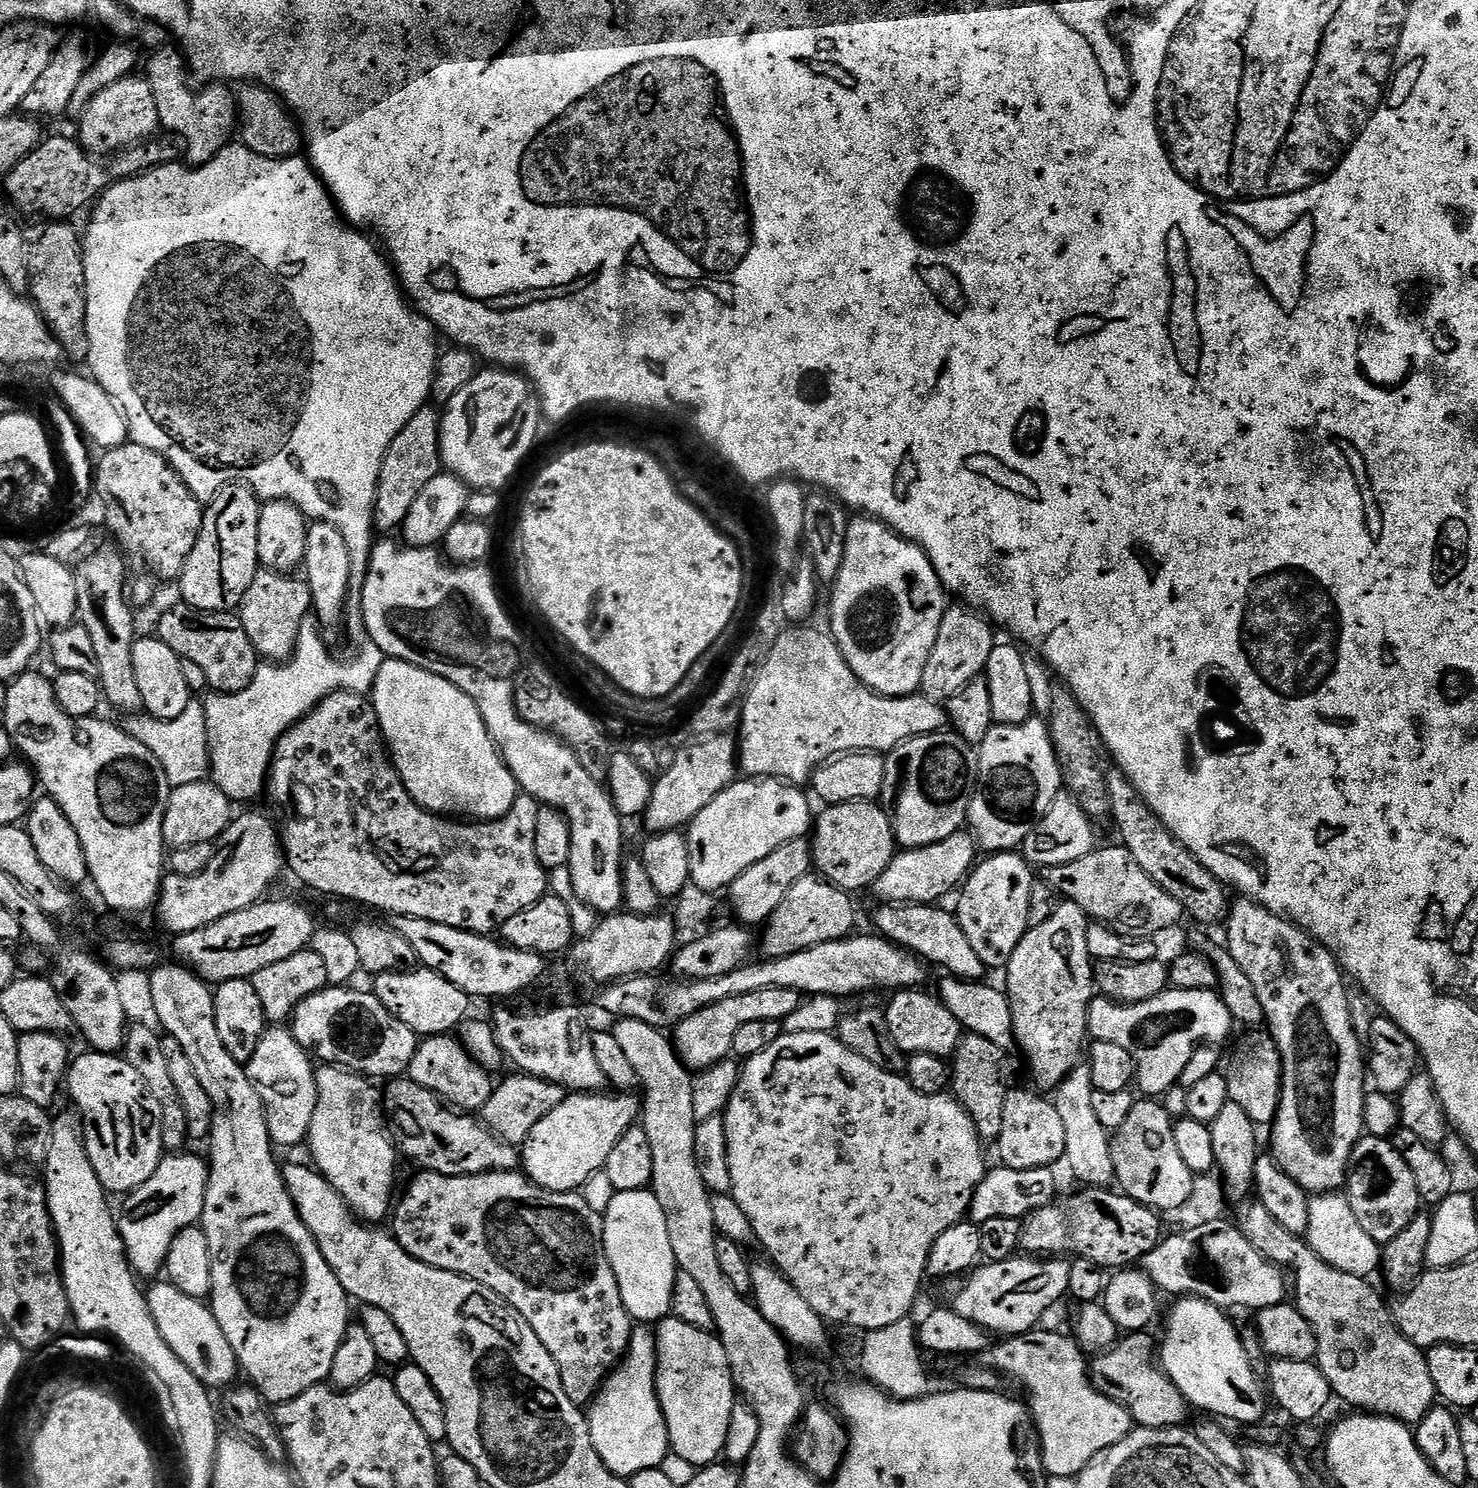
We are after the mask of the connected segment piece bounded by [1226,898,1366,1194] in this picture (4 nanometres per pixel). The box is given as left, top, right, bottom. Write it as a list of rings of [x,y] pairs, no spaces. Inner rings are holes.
[[[1240,898],[1237,899],[1237,901],[1237,904],[1235,901],[1235,903],[1229,907],[1226,917],[1226,925],[1228,924],[1226,947],[1234,960],[1242,966],[1242,970],[1246,970],[1246,974],[1250,974],[1250,982],[1254,982],[1254,990],[1258,990],[1258,999],[1262,1001],[1262,1010],[1264,1011],[1267,1031],[1271,1033],[1273,1039],[1276,1040],[1277,1048],[1279,1048],[1283,1060],[1280,1107],[1276,1112],[1275,1119],[1272,1120],[1270,1124],[1273,1148],[1271,1148],[1271,1151],[1278,1157],[1284,1172],[1290,1174],[1290,1178],[1294,1178],[1294,1182],[1298,1182],[1298,1186],[1302,1186],[1305,1192],[1309,1194],[1335,1193],[1337,1190],[1345,1187],[1350,1175],[1350,1165],[1356,1156],[1356,1144],[1366,1132],[1364,1122],[1366,1048],[1362,1043],[1362,1037],[1356,1032],[1355,1022],[1352,1020],[1353,1001],[1350,997],[1348,998],[1348,992],[1344,989],[1344,980],[1346,981],[1345,973],[1342,971],[1340,965],[1337,964],[1336,957],[1333,956],[1331,950],[1329,950],[1325,944],[1318,943],[1309,932],[1299,928],[1292,920],[1288,920],[1284,916],[1279,916],[1270,910],[1266,910],[1264,905],[1253,900]]]

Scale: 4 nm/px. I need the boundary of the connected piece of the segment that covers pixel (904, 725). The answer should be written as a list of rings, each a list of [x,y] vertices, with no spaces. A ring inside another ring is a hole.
[[[788,626],[781,631],[743,697],[738,725],[738,768],[745,777],[771,778],[804,786],[811,781],[817,768],[837,756],[850,752],[888,754],[912,736],[942,732],[949,727],[950,717],[941,701],[931,700],[923,694],[878,695],[850,670],[836,641],[827,631],[808,627]]]

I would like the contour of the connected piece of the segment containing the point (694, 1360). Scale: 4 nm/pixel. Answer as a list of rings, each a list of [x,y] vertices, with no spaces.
[[[673,1315],[655,1325],[654,1335],[656,1397],[668,1427],[671,1455],[686,1458],[697,1470],[707,1468],[723,1457],[726,1434],[730,1434],[730,1410],[738,1402],[726,1350],[719,1336]]]

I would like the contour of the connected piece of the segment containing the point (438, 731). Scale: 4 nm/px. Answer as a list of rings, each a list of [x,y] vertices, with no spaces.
[[[388,658],[381,663],[378,674],[376,675],[376,681],[372,684],[370,703],[372,709],[376,712],[376,722],[380,726],[380,735],[384,737],[384,743],[387,747],[391,762],[396,768],[396,773],[402,778],[406,790],[410,794],[410,798],[414,798],[414,802],[418,806],[422,806],[428,812],[435,812],[437,816],[471,818],[476,822],[502,818],[508,813],[510,806],[514,806],[514,802],[518,795],[514,774],[510,774],[510,770],[504,765],[504,760],[500,756],[500,751],[496,749],[496,744],[490,738],[490,734],[482,722],[482,714],[478,710],[478,706],[466,695],[466,693],[462,690],[458,690],[458,686],[446,682],[446,678],[442,678],[438,674],[430,674],[426,670],[415,668],[412,664],[406,664],[402,660]]]

